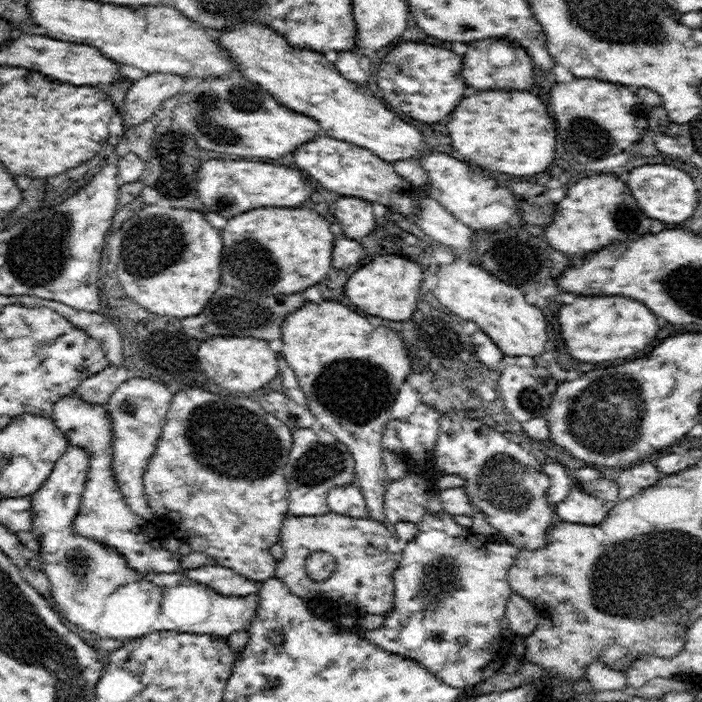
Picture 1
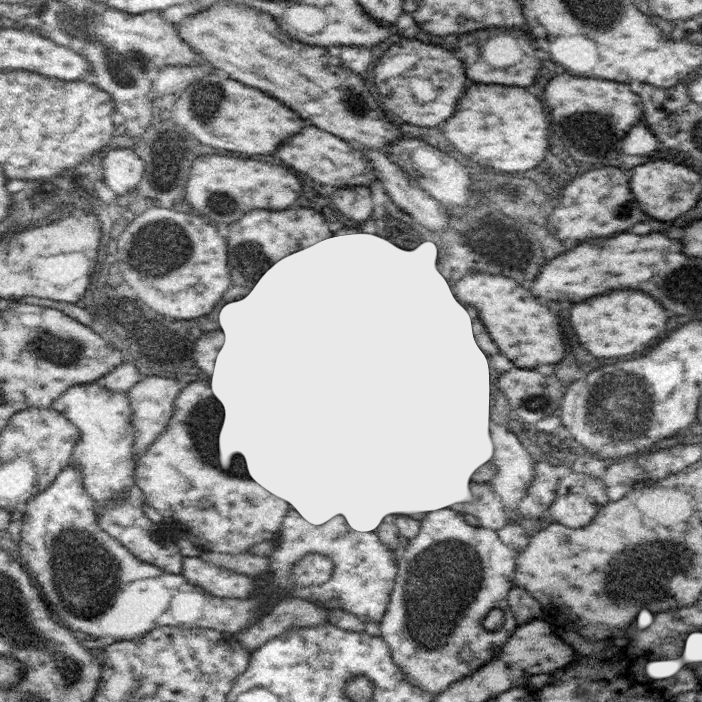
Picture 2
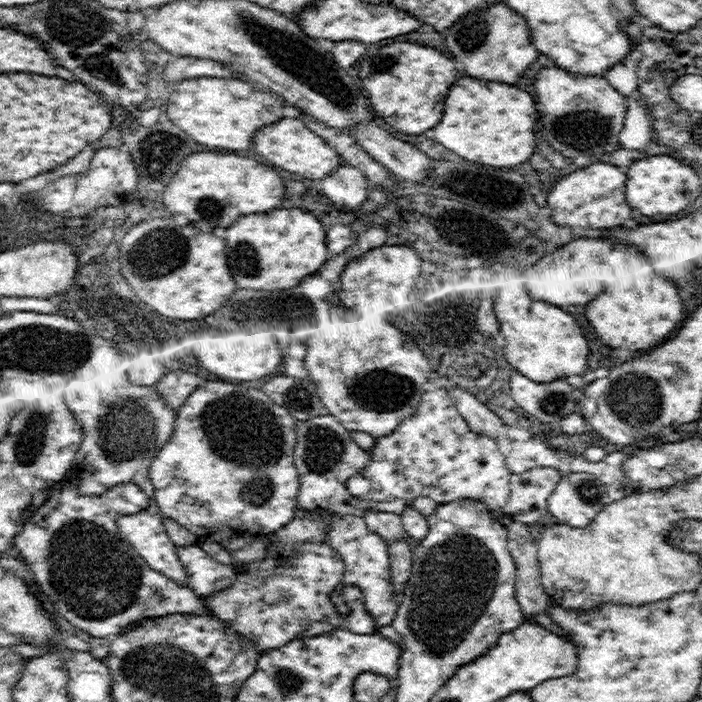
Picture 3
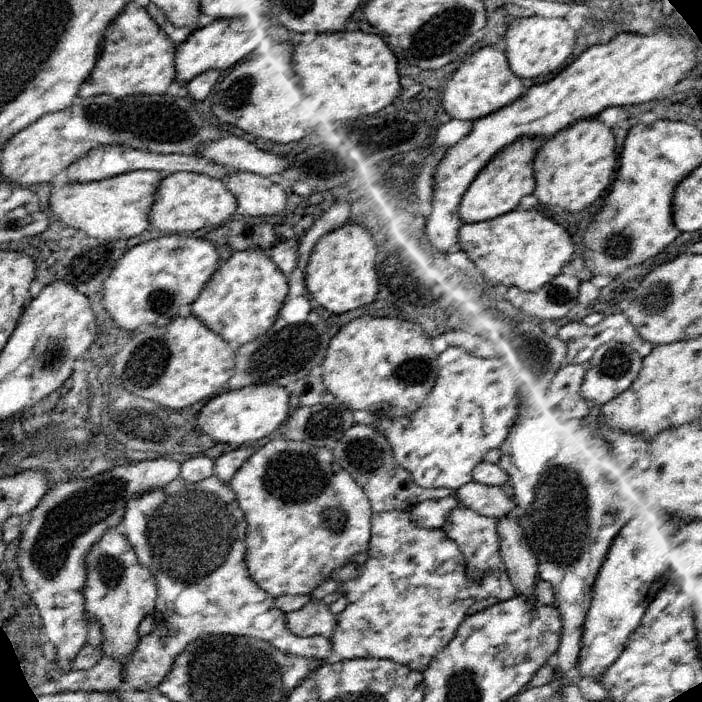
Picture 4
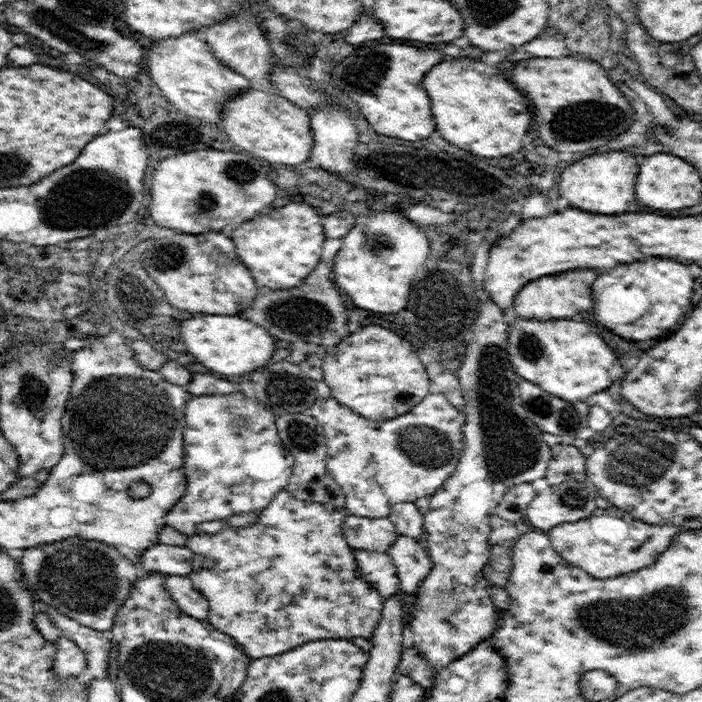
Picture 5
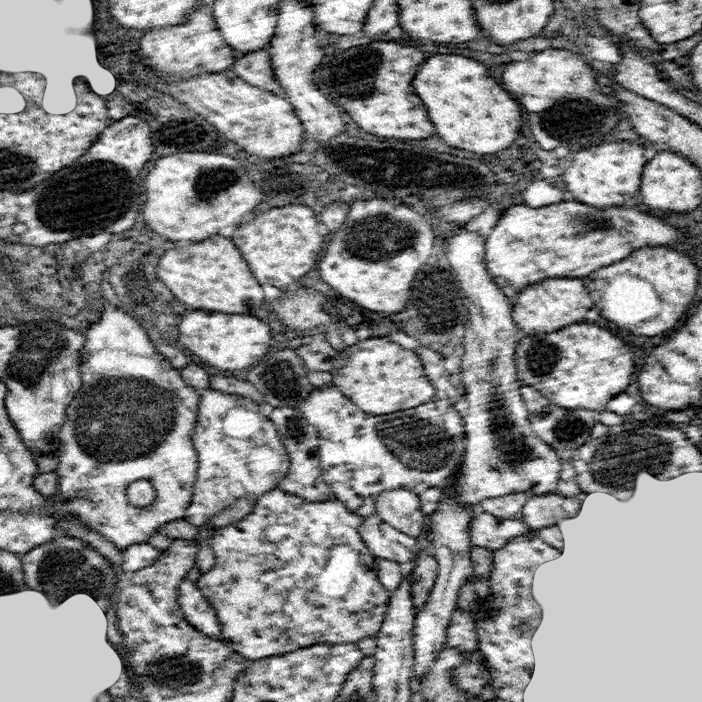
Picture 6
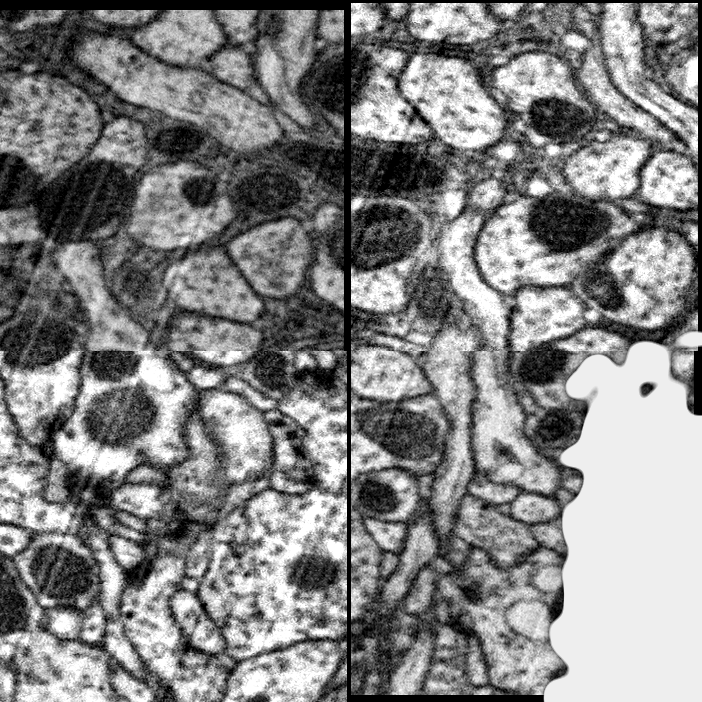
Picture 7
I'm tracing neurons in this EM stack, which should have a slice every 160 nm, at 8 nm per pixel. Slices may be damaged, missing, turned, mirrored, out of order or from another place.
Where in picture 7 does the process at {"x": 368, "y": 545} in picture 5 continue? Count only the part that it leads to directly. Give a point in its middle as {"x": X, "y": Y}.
{"x": 391, "y": 537}

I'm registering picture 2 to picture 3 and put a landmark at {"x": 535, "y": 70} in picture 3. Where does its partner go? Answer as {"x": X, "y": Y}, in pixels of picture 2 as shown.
{"x": 541, "y": 69}

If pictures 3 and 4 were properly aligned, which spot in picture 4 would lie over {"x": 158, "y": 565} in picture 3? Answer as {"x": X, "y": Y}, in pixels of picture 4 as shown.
{"x": 288, "y": 640}

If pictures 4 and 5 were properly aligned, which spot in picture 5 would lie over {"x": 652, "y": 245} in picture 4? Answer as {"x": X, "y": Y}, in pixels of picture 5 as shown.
{"x": 666, "y": 413}

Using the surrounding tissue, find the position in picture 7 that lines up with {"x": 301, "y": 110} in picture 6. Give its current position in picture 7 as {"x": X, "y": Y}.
{"x": 293, "y": 119}

